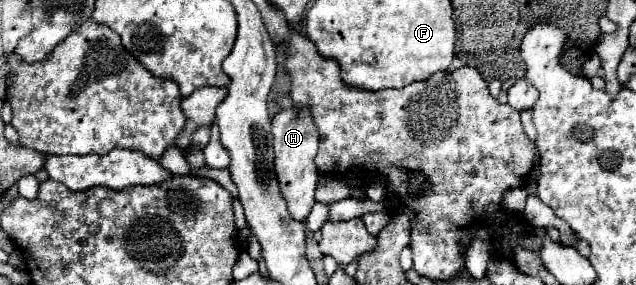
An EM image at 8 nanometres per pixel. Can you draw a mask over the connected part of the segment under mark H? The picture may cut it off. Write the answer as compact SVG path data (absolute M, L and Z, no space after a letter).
M291 108L281 110L273 118L273 150L275 150L275 174L279 180L281 194L287 202L287 210L293 220L307 220L313 204L315 204L315 188L317 188L317 168L315 168L315 154L317 154L317 134L315 124L311 124L311 116L305 108Z

